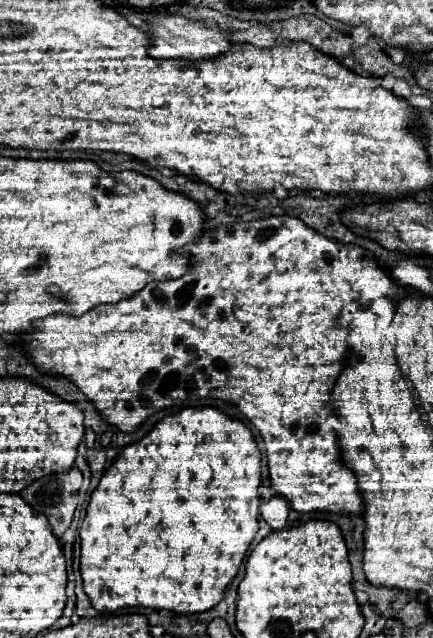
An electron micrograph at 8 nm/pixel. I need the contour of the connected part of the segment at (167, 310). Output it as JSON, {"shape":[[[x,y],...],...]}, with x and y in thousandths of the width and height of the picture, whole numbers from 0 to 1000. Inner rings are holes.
{"shape":[[[635,339],[635,342],[612,342],[612,345],[589,345],[589,348],[557,348],[557,351],[533,351],[533,354],[506,354],[497,361],[478,361],[460,379],[446,379],[427,389],[441,404],[446,417],[432,433],[418,433],[409,439],[386,439],[386,442],[349,442],[312,461],[307,467],[279,470],[270,476],[242,476],[224,480],[192,495],[109,495],[104,505],[85,505],[85,517],[76,524],[58,524],[53,536],[62,542],[62,552],[72,555],[76,567],[95,583],[113,586],[141,586],[173,599],[187,614],[270,668],[279,677],[307,677],[316,668],[349,652],[358,643],[386,639],[386,636],[413,636],[432,624],[510,624],[529,627],[552,636],[552,643],[570,652],[570,658],[584,661],[584,668],[603,677],[612,696],[617,696],[617,712],[621,712],[621,743],[626,743],[626,765],[654,777],[663,787],[672,787],[677,799],[686,803],[718,803],[718,799],[751,799],[751,803],[788,803],[788,806],[815,806],[815,803],[838,803],[838,777],[824,762],[824,746],[820,740],[788,721],[788,708],[778,699],[778,677],[737,658],[737,649],[723,646],[723,639],[755,639],[755,646],[769,646],[769,630],[764,630],[764,614],[769,605],[801,574],[801,561],[811,558],[811,539],[806,539],[806,520],[783,508],[783,492],[797,473],[811,470],[838,470],[838,476],[861,476],[866,470],[875,473],[898,473],[908,464],[931,464],[931,448],[917,448],[898,426],[857,401],[848,392],[834,392],[811,382],[774,379],[751,373],[746,367],[727,364],[723,357],[704,354],[691,342],[672,339]]]}

